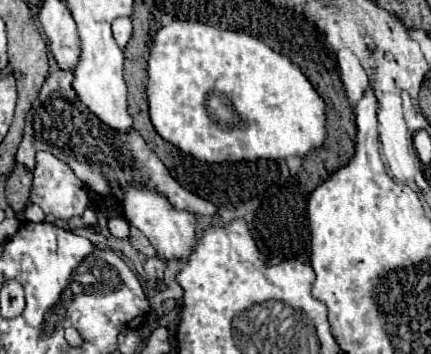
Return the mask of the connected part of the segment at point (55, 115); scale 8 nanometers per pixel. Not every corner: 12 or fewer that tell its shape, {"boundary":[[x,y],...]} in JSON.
{"boundary":[[50,71],[16,153],[50,151],[98,193],[142,179],[176,209],[216,213],[182,189],[136,131],[112,133]]}

